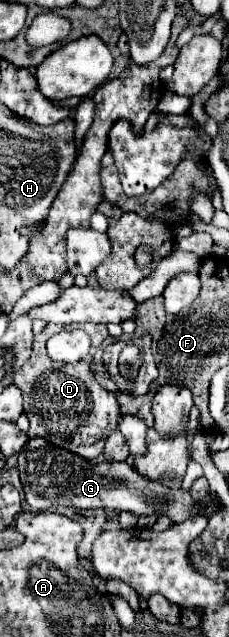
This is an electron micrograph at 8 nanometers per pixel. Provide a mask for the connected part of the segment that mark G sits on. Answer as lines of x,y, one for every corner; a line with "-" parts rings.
41,437
29,439
25,451
21,451
19,473
25,491
25,499
33,511
55,511
57,507
75,507
75,509
105,509
105,511
127,511
135,517
157,515
169,517
173,523
183,523
199,515
199,505
191,497
191,485
195,479
203,477
199,463
191,461
187,475
179,489
169,489
157,481
143,477
127,461
89,461
77,453
65,451
47,443

